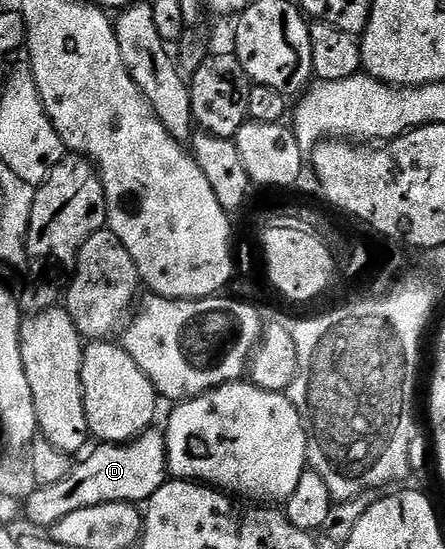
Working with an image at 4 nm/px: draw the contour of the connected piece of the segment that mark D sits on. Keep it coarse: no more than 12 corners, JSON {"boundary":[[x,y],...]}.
{"boundary":[[160,429],[97,444],[35,487],[23,516],[47,530],[79,508],[144,504],[167,481]]}

